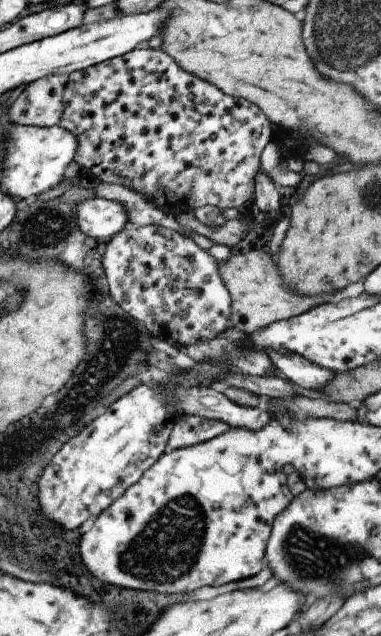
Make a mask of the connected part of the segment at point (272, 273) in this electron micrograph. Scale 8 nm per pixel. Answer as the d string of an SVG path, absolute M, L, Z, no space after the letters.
M256 249L242 254L234 254L228 260L219 262L220 278L231 296L229 324L250 336L276 321L283 321L316 307L314 297L292 293L283 280L270 253Z

